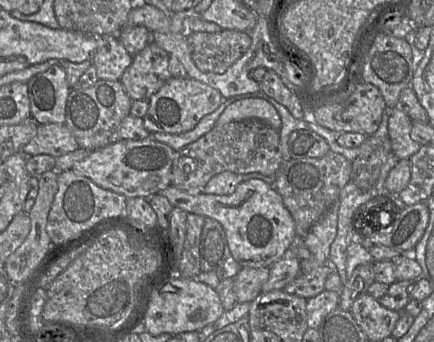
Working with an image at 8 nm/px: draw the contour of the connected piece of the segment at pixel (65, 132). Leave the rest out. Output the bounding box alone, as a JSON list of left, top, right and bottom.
[23,123,79,157]

